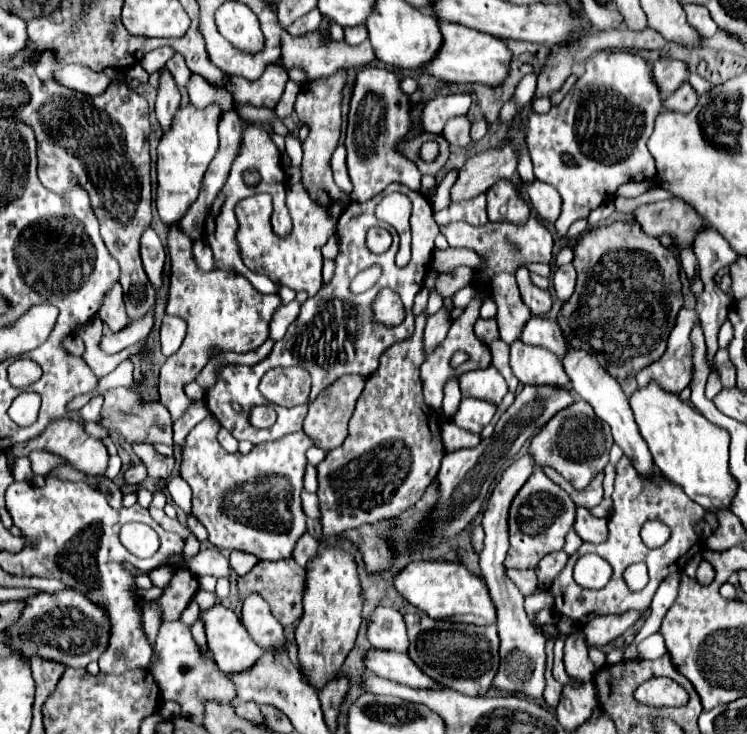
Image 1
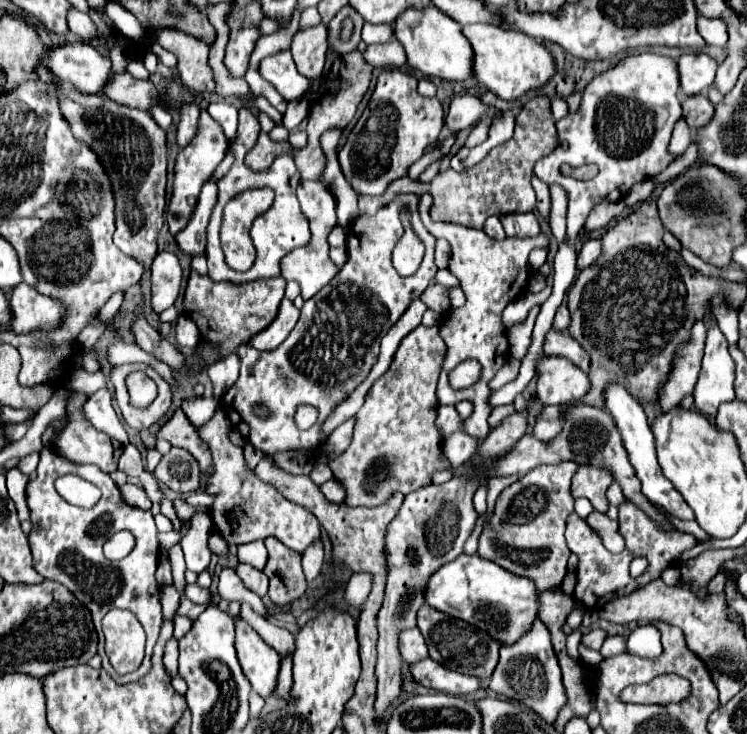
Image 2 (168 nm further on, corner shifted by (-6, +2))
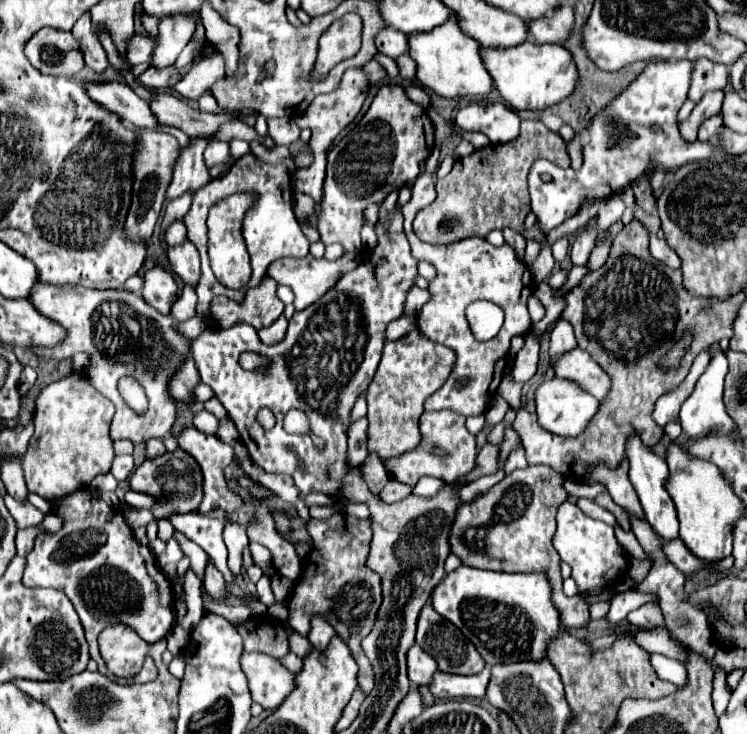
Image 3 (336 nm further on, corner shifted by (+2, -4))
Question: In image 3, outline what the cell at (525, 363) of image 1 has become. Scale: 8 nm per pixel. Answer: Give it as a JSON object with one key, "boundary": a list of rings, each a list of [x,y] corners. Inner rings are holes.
{"boundary":[[[554,377],[550,381],[544,381],[536,389],[536,413],[538,413],[538,423],[546,431],[562,437],[578,437],[598,413],[598,401],[590,397],[590,393],[578,389],[578,385],[574,385],[572,381],[562,381]]]}

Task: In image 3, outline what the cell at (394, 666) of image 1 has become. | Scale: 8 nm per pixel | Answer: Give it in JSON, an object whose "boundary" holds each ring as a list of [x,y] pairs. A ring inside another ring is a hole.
{"boundary":[[[488,667],[478,675],[466,675],[466,677],[436,671],[428,689],[432,691],[432,695],[436,695],[440,699],[458,699],[458,697],[482,699],[486,695],[488,681],[490,681],[490,669]]]}

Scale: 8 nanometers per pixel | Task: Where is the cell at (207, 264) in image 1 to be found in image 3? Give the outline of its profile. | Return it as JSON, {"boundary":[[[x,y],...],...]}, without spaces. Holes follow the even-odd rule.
{"boundary":[[[184,287],[182,297],[174,303],[172,315],[178,317],[178,321],[188,321],[196,315],[196,293],[192,287]]]}

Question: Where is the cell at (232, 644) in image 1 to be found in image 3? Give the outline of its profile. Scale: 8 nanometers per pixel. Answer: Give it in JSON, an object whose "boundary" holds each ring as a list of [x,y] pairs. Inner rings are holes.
{"boundary":[[[244,653],[242,669],[248,677],[250,693],[264,709],[278,709],[294,691],[294,673],[280,665],[278,659],[264,653]]]}

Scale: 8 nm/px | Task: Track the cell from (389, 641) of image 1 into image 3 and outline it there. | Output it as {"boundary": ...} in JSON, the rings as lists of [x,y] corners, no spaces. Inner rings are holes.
{"boundary":[[[414,645],[408,651],[408,677],[414,685],[428,685],[436,671],[438,671],[438,663],[418,645]]]}

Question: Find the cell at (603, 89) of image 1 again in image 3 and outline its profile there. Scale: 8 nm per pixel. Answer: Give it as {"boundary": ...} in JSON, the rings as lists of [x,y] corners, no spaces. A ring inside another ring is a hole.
{"boundary":[[[686,59],[650,63],[638,75],[638,79],[610,103],[608,109],[594,117],[592,125],[588,127],[588,141],[582,147],[584,165],[580,171],[560,169],[550,161],[536,161],[532,165],[528,175],[532,213],[538,217],[544,233],[560,225],[564,219],[576,215],[584,199],[608,197],[650,167],[674,171],[688,161],[708,159],[714,155],[714,145],[700,141],[686,143],[678,131],[678,111],[688,99],[690,71],[694,71],[694,63]]]}

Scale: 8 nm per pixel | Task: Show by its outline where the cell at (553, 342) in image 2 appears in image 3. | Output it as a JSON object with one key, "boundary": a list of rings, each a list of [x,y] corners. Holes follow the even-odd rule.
{"boundary":[[[574,349],[562,355],[558,361],[554,361],[552,369],[556,371],[556,377],[576,383],[580,389],[596,397],[598,403],[604,401],[610,391],[608,373],[598,363],[594,363],[594,359],[582,349]]]}

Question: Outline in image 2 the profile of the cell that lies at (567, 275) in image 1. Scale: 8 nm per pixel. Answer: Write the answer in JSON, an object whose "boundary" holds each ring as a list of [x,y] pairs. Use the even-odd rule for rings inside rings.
{"boundary":[[[588,239],[588,241],[582,245],[580,253],[578,253],[578,261],[576,261],[578,271],[582,271],[582,269],[586,269],[588,265],[592,265],[598,255],[600,255],[600,241],[598,241],[598,239]]]}

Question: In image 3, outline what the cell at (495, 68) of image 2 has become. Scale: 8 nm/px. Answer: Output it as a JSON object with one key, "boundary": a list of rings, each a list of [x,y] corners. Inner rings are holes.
{"boundary":[[[526,41],[510,49],[484,49],[482,57],[500,97],[514,109],[552,107],[570,97],[580,81],[580,73],[574,65],[572,53],[562,45],[538,45]]]}

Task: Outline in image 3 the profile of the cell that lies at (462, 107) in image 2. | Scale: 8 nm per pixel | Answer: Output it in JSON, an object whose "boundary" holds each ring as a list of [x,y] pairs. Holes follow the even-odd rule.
{"boundary":[[[490,103],[490,105],[466,105],[456,115],[456,125],[462,131],[480,131],[490,137],[492,143],[506,143],[518,137],[520,133],[520,115],[504,105],[504,103]]]}

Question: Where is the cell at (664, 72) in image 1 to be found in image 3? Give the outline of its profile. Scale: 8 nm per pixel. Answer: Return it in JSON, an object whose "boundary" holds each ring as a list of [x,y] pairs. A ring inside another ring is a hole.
{"boundary":[[[700,59],[694,65],[688,99],[698,103],[704,97],[704,93],[718,91],[718,89],[722,91],[726,85],[728,85],[728,67],[722,63],[712,63],[712,61]]]}

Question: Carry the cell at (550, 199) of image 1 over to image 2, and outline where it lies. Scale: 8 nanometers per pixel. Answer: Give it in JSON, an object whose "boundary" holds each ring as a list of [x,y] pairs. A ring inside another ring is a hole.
{"boundary":[[[550,185],[550,197],[552,197],[550,217],[548,217],[550,229],[556,241],[562,243],[566,235],[566,191],[558,185]]]}

